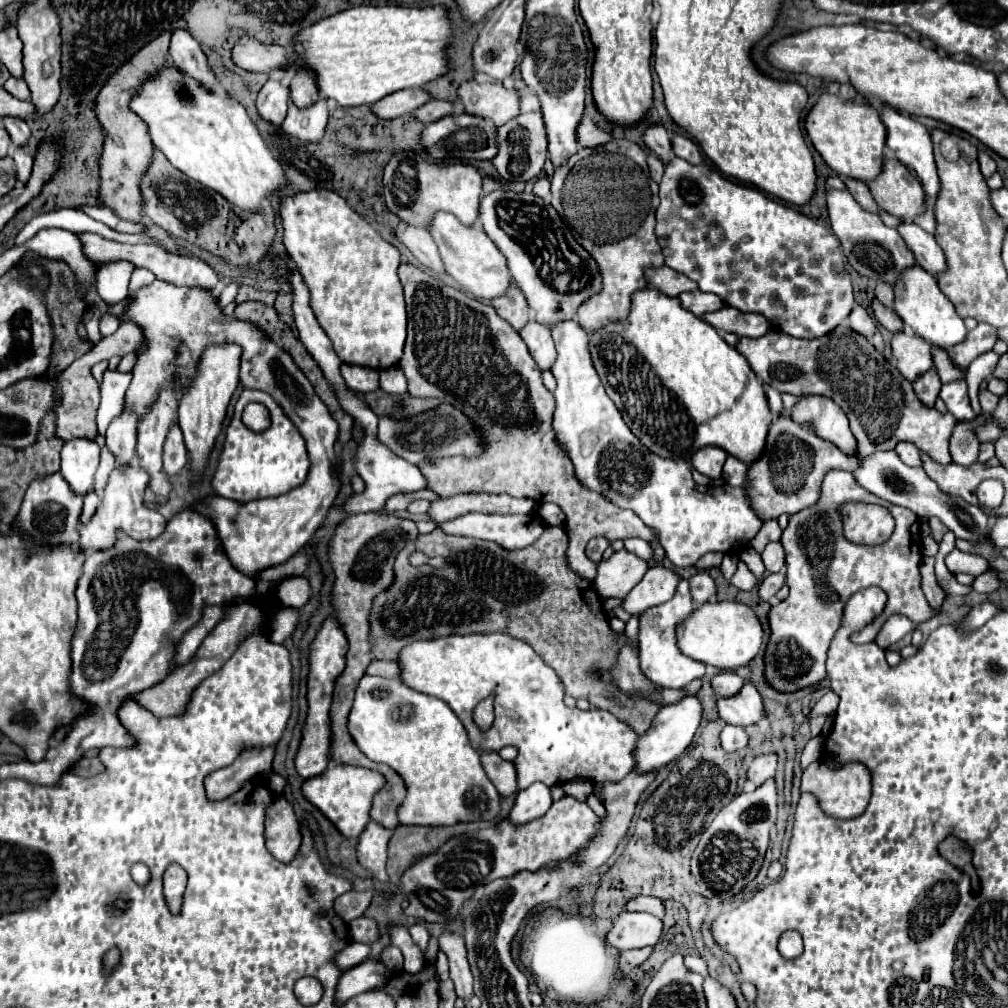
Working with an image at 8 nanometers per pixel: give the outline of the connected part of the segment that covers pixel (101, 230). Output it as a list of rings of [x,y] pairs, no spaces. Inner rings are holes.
[[[58,210],[58,212],[42,213],[35,216],[22,228],[15,238],[15,246],[23,244],[29,240],[38,230],[46,227],[66,228],[66,230],[96,230],[96,234],[106,234],[106,238],[116,238],[118,242],[128,242],[128,244],[136,244],[136,242],[152,242],[156,244],[156,240],[146,238],[142,234],[118,234],[114,230],[110,230],[108,226],[88,218],[86,214],[80,214],[76,210]]]

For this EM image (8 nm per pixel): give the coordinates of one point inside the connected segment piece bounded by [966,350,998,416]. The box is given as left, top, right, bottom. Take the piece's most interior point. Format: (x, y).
(983, 366)

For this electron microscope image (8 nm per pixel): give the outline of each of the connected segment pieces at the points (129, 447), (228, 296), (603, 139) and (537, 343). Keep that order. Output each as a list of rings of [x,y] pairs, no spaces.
[[[122,410],[106,430],[106,446],[114,452],[116,464],[124,466],[124,462],[132,462],[136,448],[136,428],[138,418],[130,410]]]
[[[232,282],[229,284],[229,288],[224,288],[224,291],[222,291],[218,296],[218,303],[221,308],[225,308],[235,300],[238,289],[241,285],[242,284],[239,282]]]
[[[584,116],[584,120],[580,122],[578,138],[580,138],[580,146],[600,146],[612,140],[612,136],[606,130],[602,130],[590,116]]]
[[[530,320],[530,322],[526,322],[526,326],[522,326],[520,336],[526,342],[526,346],[528,346],[532,358],[536,360],[536,364],[540,366],[540,370],[550,368],[552,362],[556,360],[556,350],[554,350],[554,342],[552,342],[548,326],[540,326],[540,322]]]

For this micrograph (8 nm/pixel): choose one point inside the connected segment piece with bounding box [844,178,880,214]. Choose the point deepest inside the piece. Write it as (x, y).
(857, 188)

